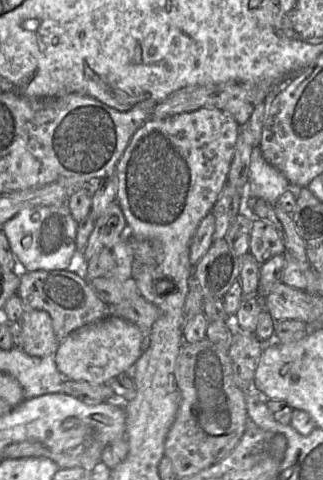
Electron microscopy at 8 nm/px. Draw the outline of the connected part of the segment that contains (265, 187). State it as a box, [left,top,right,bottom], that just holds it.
[238,146,291,217]

